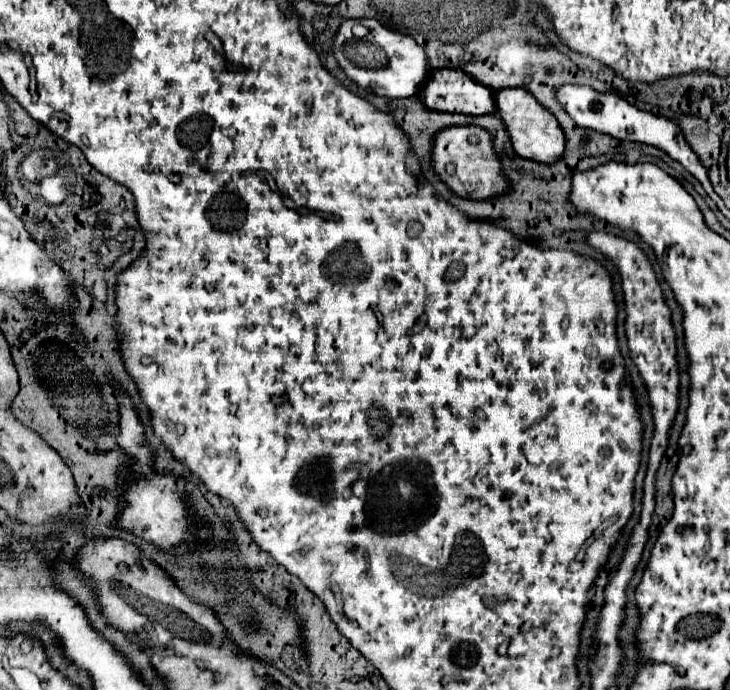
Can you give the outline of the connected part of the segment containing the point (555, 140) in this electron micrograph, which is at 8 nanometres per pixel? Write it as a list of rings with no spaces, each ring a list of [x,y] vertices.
[[[521,87],[503,89],[503,91],[497,91],[495,101],[497,101],[497,113],[507,123],[507,131],[511,135],[515,153],[519,153],[525,159],[531,159],[537,163],[547,163],[547,165],[561,161],[563,151],[565,151],[563,129],[551,113],[545,113],[545,109],[541,105],[537,105],[537,99],[529,91],[521,89]]]

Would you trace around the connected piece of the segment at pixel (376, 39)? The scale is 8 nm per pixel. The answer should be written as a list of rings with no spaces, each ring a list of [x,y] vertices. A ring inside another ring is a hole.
[[[351,19],[345,21],[337,33],[337,39],[333,43],[333,53],[341,65],[341,69],[351,77],[359,87],[371,89],[377,95],[391,97],[391,99],[407,99],[415,97],[417,89],[425,85],[429,79],[429,73],[433,71],[429,65],[429,59],[425,57],[425,51],[413,37],[397,33],[385,25],[381,25],[377,19]],[[359,25],[363,25],[363,37],[359,35]]]

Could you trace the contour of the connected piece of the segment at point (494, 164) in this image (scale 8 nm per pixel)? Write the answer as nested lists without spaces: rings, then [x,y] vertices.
[[[461,125],[439,131],[433,143],[433,165],[439,177],[461,197],[491,199],[509,191],[509,181],[505,181],[503,165],[495,153],[491,135],[485,129],[479,129],[477,125]]]

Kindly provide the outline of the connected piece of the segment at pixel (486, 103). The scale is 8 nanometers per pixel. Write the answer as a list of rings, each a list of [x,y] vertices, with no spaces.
[[[461,69],[433,71],[417,97],[435,111],[465,115],[493,113],[493,91],[485,85],[477,85],[477,81],[461,73]]]

